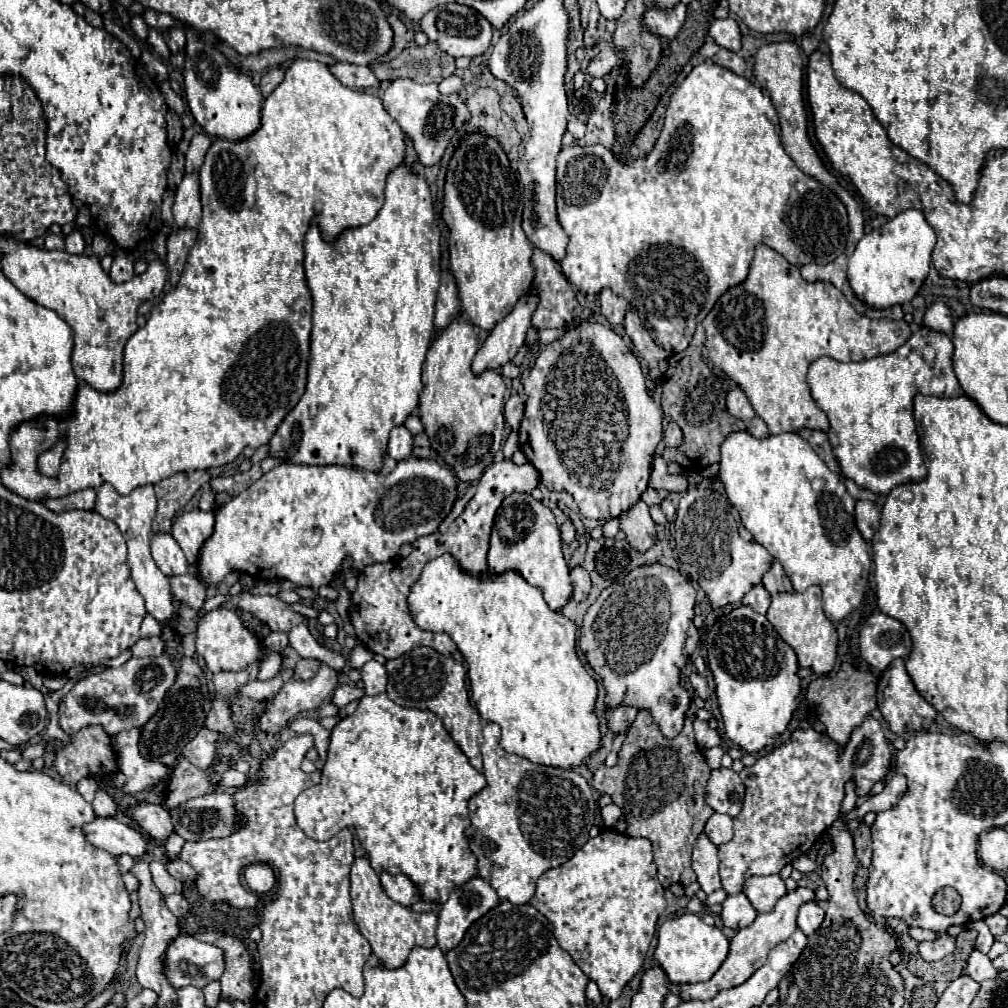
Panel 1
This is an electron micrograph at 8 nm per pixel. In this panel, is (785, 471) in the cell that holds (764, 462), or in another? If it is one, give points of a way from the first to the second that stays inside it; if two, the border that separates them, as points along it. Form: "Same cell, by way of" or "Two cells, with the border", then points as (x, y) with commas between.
Same cell, by way of (775, 469)

